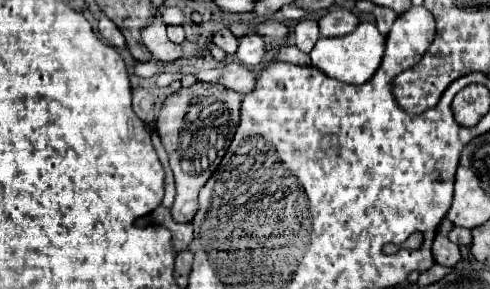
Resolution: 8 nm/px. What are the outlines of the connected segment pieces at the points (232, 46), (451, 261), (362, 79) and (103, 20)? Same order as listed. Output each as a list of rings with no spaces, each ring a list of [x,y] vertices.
[[[220,29],[216,35],[214,35],[214,43],[222,49],[222,51],[226,51],[228,55],[230,53],[236,53],[236,47],[238,47],[238,39],[232,35],[230,37],[230,31],[228,29]]]
[[[440,233],[434,239],[432,255],[434,255],[434,261],[438,265],[444,265],[444,267],[454,267],[460,261],[460,249],[458,249],[458,245],[452,243],[448,237],[442,237]]]
[[[362,21],[350,35],[342,37],[320,37],[310,53],[312,65],[324,71],[328,77],[334,77],[344,83],[366,83],[370,75],[376,73],[384,53],[384,35],[376,29],[374,23]]]
[[[100,17],[100,19],[98,19],[98,33],[100,33],[100,37],[102,37],[108,45],[112,45],[112,47],[122,49],[122,47],[126,45],[120,29],[118,29],[108,17]]]

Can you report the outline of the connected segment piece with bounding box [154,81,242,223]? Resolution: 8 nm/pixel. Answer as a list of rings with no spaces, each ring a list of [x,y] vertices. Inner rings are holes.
[[[196,81],[190,87],[172,91],[160,105],[154,121],[156,133],[170,157],[170,167],[176,181],[176,199],[172,205],[172,217],[180,223],[190,223],[198,211],[198,191],[210,179],[220,165],[236,125],[240,121],[242,95],[220,83]]]

